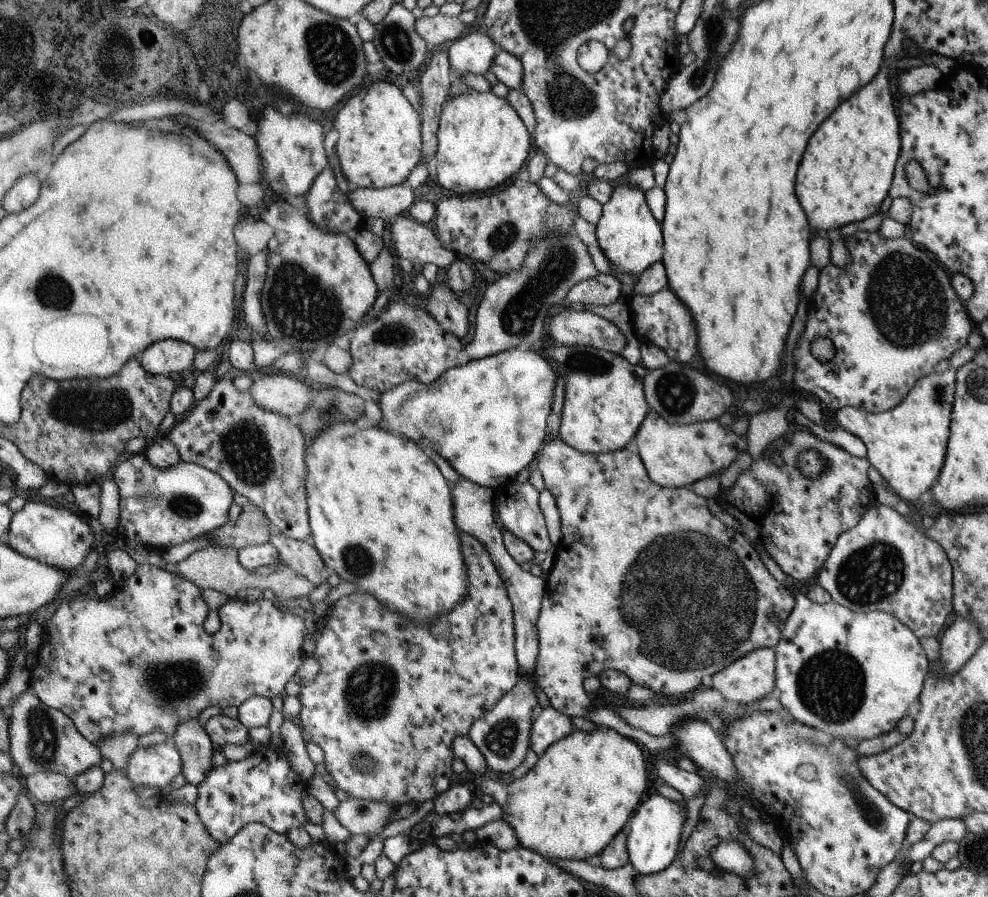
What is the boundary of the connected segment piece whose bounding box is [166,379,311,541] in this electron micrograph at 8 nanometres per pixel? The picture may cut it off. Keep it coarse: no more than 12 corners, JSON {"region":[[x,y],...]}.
{"region":[[218,379],[166,433],[278,532],[311,536],[306,443]]}

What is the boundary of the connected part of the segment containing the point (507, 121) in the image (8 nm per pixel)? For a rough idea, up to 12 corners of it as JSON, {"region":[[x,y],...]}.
{"region":[[491,90],[447,97],[439,184],[470,195],[529,160],[530,134]]}

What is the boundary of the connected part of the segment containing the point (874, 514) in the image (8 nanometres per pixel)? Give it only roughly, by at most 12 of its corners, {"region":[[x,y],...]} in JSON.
{"region":[[884,505],[818,570],[831,600],[919,639],[953,611],[946,551]]}

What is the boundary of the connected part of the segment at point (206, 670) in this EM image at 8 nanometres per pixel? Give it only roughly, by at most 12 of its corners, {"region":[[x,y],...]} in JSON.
{"region":[[139,564],[43,627],[30,688],[96,746],[281,696],[304,618]]}

